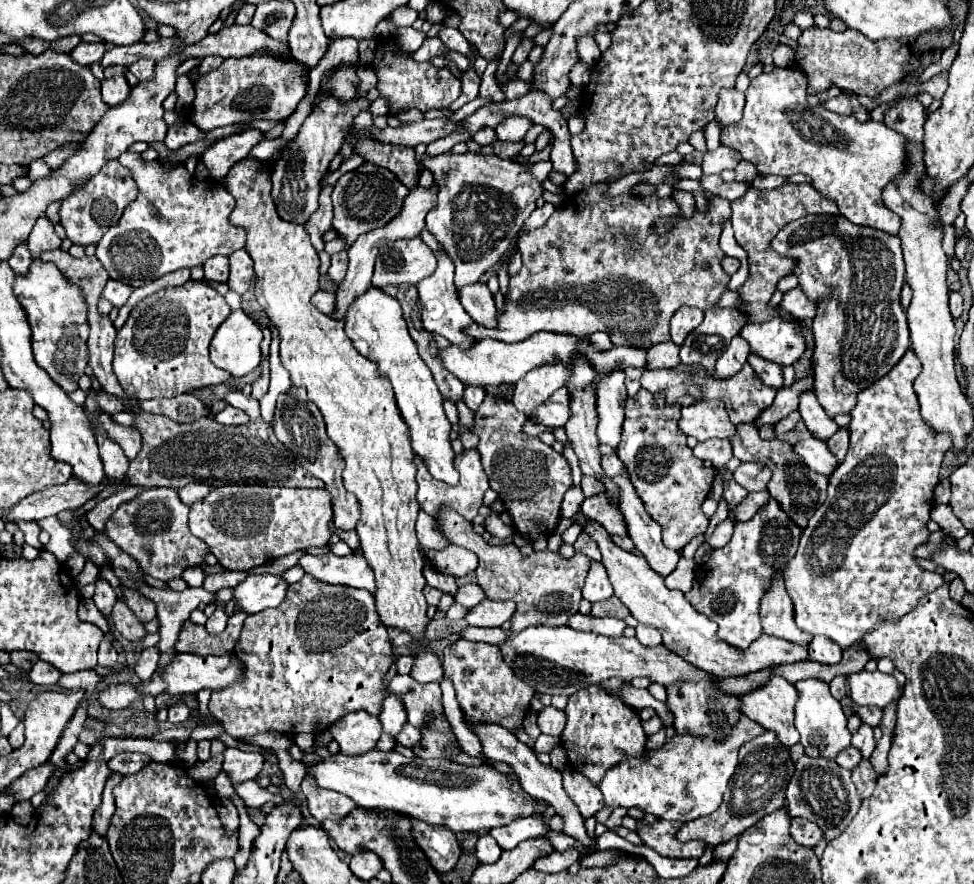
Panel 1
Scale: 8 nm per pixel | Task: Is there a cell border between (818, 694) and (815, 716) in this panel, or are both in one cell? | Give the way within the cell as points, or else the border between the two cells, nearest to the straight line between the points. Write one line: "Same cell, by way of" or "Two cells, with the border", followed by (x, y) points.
Same cell, by way of (814, 705)

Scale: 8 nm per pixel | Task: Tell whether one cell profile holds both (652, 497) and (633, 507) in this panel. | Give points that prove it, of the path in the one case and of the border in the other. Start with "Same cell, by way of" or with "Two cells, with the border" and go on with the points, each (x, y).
Two cells, with the border (625, 470), (628, 472), (628, 477), (631, 479), (636, 495), (643, 501), (647, 514), (659, 524), (663, 544), (671, 550), (680, 552)

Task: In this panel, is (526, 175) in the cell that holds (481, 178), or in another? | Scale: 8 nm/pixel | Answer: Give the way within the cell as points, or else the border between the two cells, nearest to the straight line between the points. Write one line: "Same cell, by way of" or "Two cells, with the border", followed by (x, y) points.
Same cell, by way of (510, 182)

